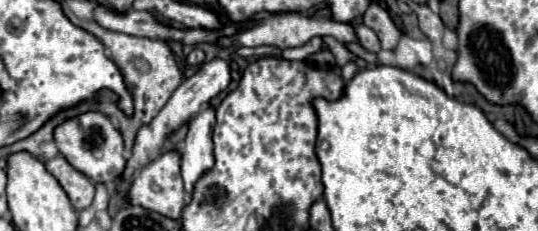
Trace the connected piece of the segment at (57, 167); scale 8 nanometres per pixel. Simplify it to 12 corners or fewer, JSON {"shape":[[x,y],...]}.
{"shape":[[64,156],[44,162],[80,212],[92,204],[94,184]]}

